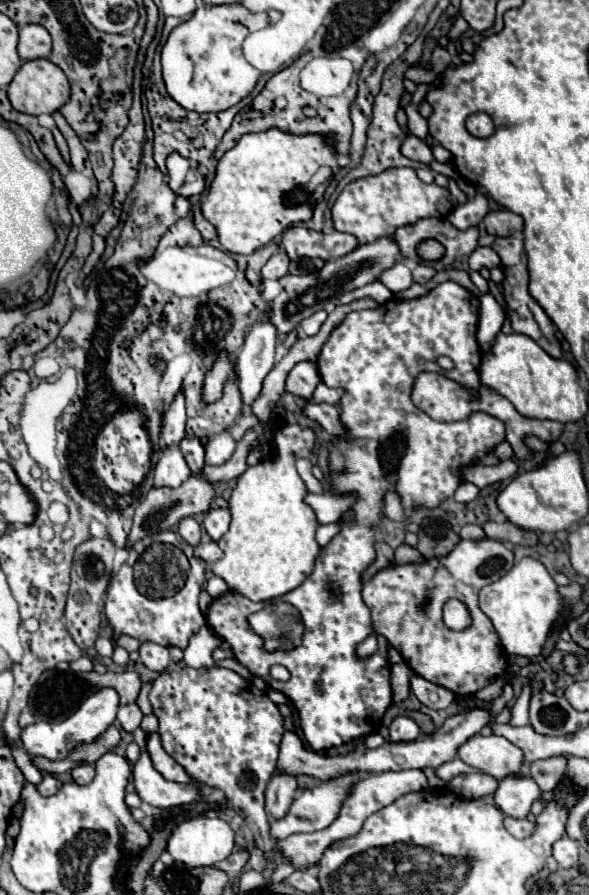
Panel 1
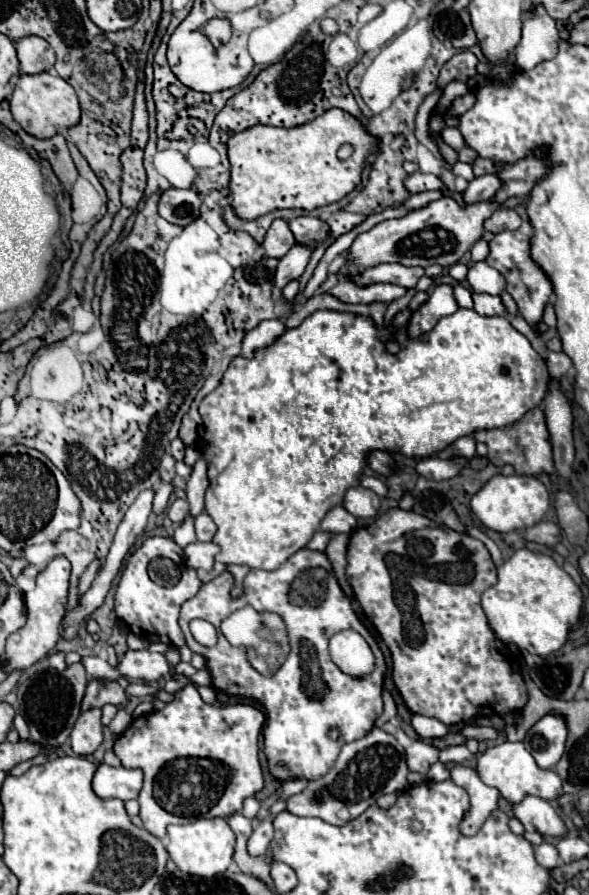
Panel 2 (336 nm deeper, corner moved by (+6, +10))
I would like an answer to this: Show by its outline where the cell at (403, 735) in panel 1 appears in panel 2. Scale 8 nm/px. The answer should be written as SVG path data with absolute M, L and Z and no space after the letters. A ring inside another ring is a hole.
M416 740L410 748L406 748L406 760L410 772L420 772L426 776L428 768L438 762L438 750L424 740Z

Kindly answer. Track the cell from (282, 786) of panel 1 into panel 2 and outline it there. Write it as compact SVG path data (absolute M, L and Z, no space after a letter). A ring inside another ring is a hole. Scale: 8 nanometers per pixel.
M262 820L256 824L250 840L248 840L248 854L250 856L262 856L268 852L268 846L272 842L274 836L274 828L272 828L272 820Z

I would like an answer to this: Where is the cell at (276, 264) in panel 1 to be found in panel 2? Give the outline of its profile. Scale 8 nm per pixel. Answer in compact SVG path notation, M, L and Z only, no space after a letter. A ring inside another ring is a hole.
M274 220L270 230L266 232L266 238L262 242L264 254L270 258L282 258L292 246L294 246L294 236L288 228L286 220Z

